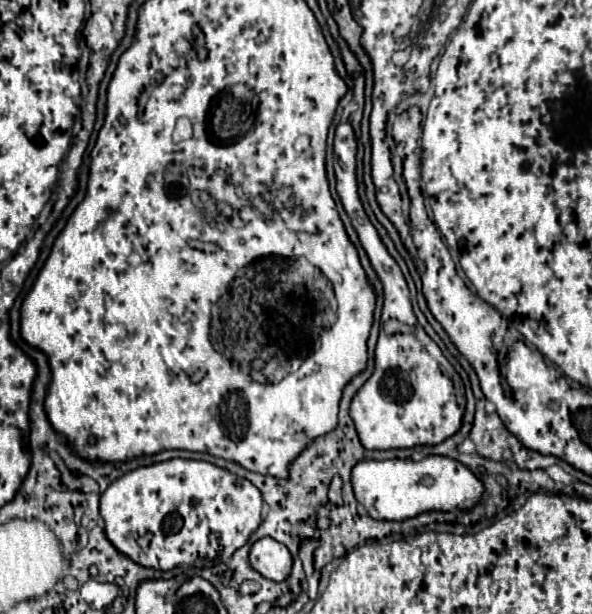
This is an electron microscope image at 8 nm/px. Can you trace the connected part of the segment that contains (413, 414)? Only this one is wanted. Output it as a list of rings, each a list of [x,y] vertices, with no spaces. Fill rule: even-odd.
[[[343,122],[335,130],[333,168],[335,178],[345,182],[337,182],[335,188],[347,216],[351,218],[359,242],[365,248],[369,262],[383,284],[383,314],[381,314],[381,332],[375,348],[375,370],[371,378],[353,396],[349,414],[355,422],[361,444],[369,450],[413,448],[415,444],[439,444],[445,438],[453,436],[461,426],[461,418],[465,412],[463,400],[457,400],[457,388],[461,388],[461,380],[455,374],[453,366],[443,356],[441,348],[427,336],[427,332],[417,322],[411,308],[407,282],[361,206],[357,194],[355,156],[357,156],[357,140],[353,128],[351,124]],[[337,156],[341,158],[341,162],[345,162],[345,166],[337,166]],[[397,372],[405,372],[405,376],[399,378]]]

